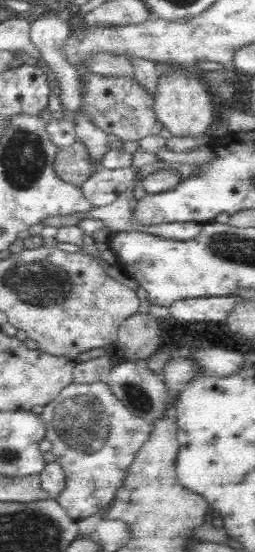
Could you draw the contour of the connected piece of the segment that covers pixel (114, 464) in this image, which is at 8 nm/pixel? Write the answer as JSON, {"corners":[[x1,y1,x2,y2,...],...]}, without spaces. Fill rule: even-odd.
{"corners":[[96,381,96,383,88,384,88,393,102,403,104,413,106,413,106,417,110,419,110,437,108,437,106,445,104,445,100,451,96,451,94,455,78,453,78,451,66,447,64,441,60,441,60,437,54,433,54,425,52,425,52,415,54,415,54,411,52,411,52,409,66,399,65,387,54,401,51,401,43,407,43,412,40,415,42,421,46,424,45,438,52,443,51,452,54,457,56,457,56,462,62,467,62,470,64,470,64,491,56,497,56,500,58,500,58,503,66,510,66,513,77,521,86,519,86,517,90,517,90,515,96,515,96,513,100,513,102,507,109,505,115,496,116,490,125,480,127,471,134,461,134,456,140,447,145,444,153,428,152,424,142,419,141,416,136,415,136,413,131,412,129,408,113,394,107,382]]}

